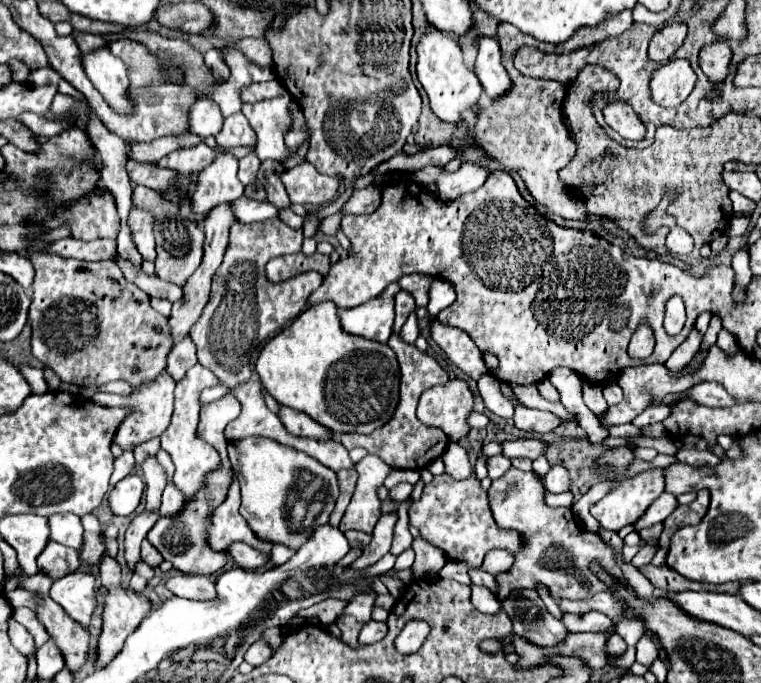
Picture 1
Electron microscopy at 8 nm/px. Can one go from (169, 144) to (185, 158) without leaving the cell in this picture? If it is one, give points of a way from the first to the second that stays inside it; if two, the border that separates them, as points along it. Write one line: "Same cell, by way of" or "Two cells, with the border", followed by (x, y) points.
Two cells, with the border (158, 164), (160, 159), (174, 151), (195, 147), (204, 142)

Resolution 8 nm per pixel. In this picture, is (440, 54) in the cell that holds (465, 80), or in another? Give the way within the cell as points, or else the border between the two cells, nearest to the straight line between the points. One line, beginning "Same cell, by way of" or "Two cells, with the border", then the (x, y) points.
Same cell, by way of (447, 72)

